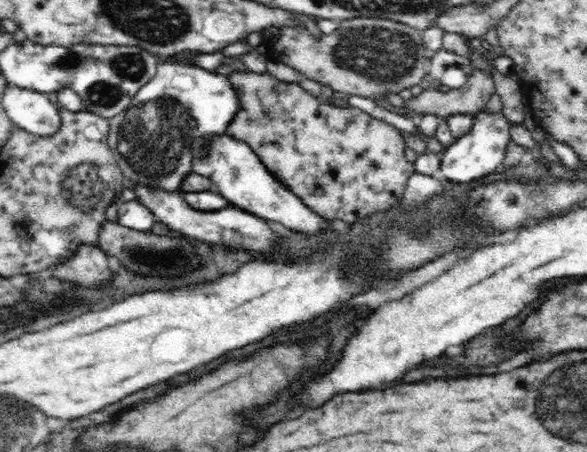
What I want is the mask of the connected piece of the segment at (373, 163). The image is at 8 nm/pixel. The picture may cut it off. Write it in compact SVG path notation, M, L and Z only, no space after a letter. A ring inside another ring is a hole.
M233 71L227 77L240 94L241 106L227 126L227 136L247 143L262 164L287 189L293 191L310 209L329 220L339 218L347 224L367 215L385 212L400 205L407 181L415 173L414 164L405 157L405 140L395 126L381 121L359 107L337 107L321 103L299 83L287 83L265 72Z

